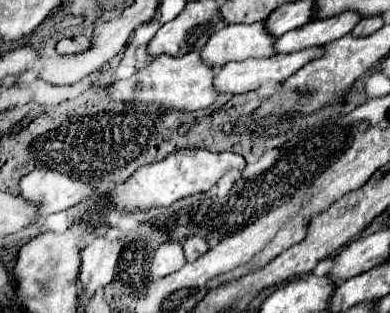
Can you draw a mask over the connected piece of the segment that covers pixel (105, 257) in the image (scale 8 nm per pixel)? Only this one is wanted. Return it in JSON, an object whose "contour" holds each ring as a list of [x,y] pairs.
{"contour":[[[106,234],[94,236],[90,240],[90,244],[80,252],[82,266],[78,282],[80,288],[84,288],[84,292],[94,294],[100,286],[106,286],[112,280],[122,248],[122,240],[110,240]]]}

